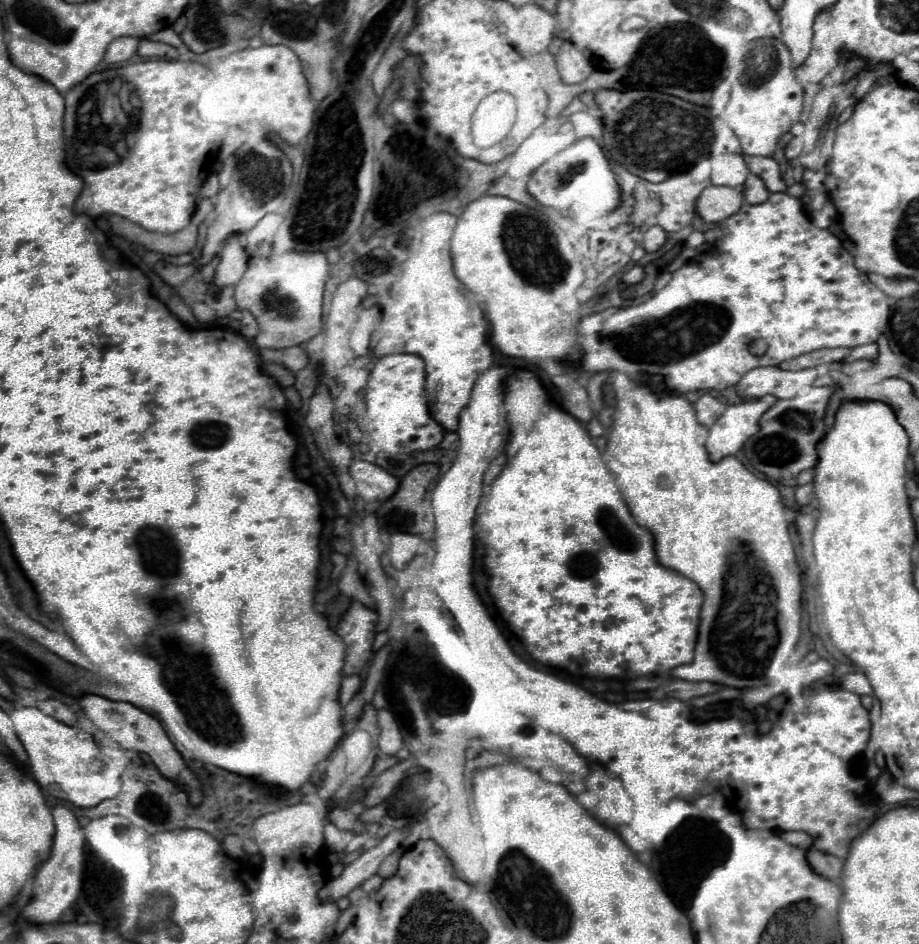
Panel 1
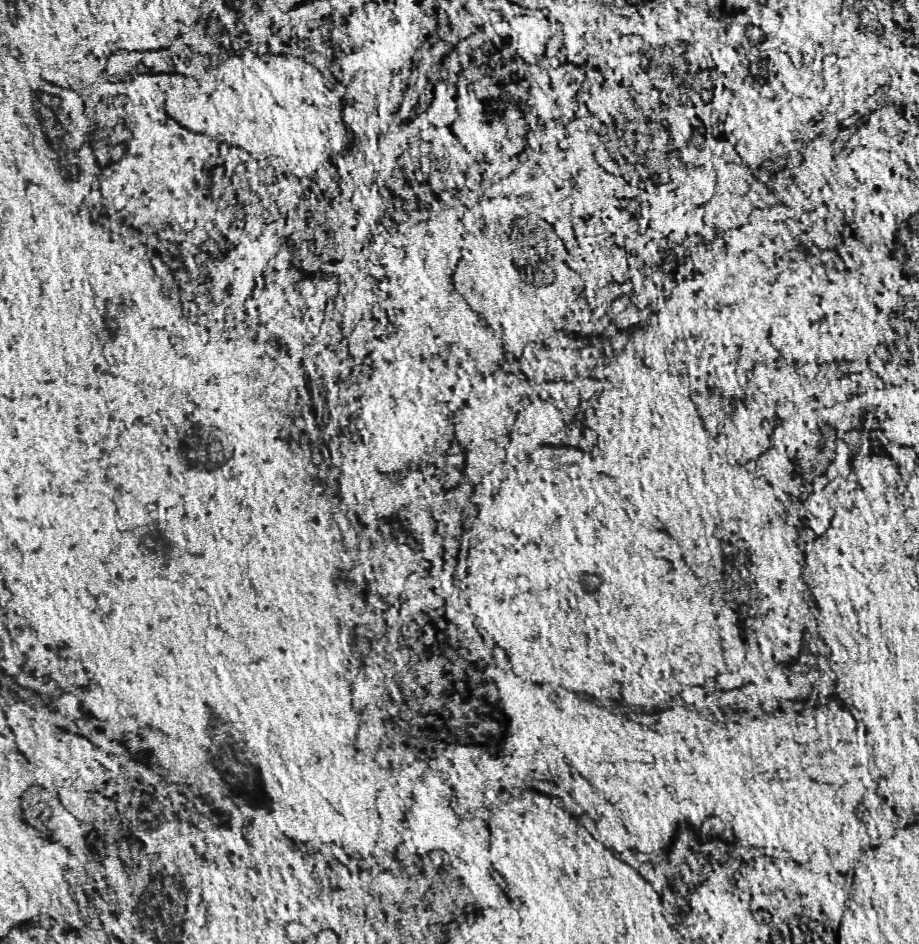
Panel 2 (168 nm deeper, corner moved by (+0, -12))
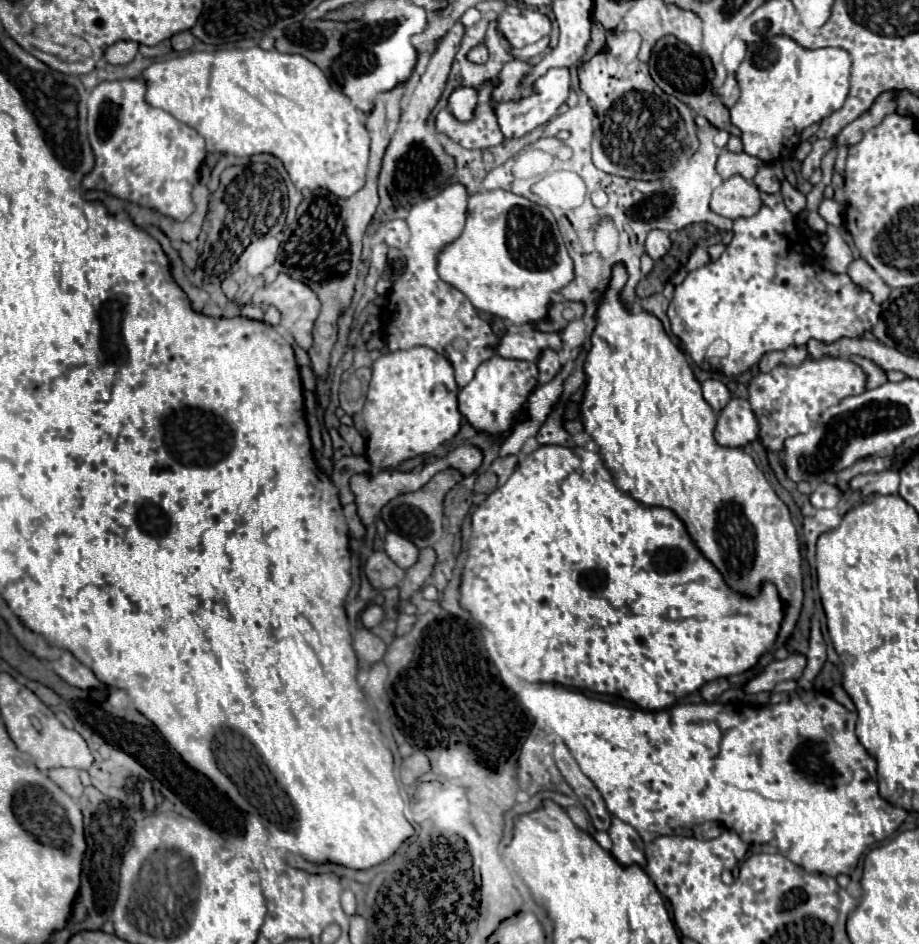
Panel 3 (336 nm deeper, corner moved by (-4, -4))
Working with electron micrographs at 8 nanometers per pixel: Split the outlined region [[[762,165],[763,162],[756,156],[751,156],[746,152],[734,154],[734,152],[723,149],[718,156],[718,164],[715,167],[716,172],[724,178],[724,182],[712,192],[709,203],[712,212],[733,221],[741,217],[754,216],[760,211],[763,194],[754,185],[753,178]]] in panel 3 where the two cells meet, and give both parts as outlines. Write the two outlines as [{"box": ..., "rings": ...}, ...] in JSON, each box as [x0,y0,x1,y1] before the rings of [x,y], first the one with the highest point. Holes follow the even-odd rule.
[{"box":[716,149,763,181],"rings":[[[726,149],[721,151],[718,156],[718,164],[716,164],[716,172],[720,174],[724,180],[731,178],[731,176],[743,176],[745,180],[753,181],[754,176],[763,165],[763,162],[751,156],[746,152],[734,154]]]},{"box":[709,175,762,221],"rings":[[[740,175],[731,176],[712,192],[709,207],[712,212],[733,221],[760,211],[762,196],[753,181]]]}]

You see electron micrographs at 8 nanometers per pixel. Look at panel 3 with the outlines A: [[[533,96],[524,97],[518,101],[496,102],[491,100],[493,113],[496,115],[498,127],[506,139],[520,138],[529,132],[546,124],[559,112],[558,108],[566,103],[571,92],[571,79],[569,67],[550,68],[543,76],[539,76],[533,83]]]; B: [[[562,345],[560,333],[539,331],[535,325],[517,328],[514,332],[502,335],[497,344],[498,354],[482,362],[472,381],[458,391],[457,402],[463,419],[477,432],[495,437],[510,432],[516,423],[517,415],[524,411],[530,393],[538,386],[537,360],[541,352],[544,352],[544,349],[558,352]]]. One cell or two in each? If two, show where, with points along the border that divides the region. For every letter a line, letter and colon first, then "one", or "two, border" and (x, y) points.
A: one
B: two, border (498, 355), (517, 359), (536, 363)

